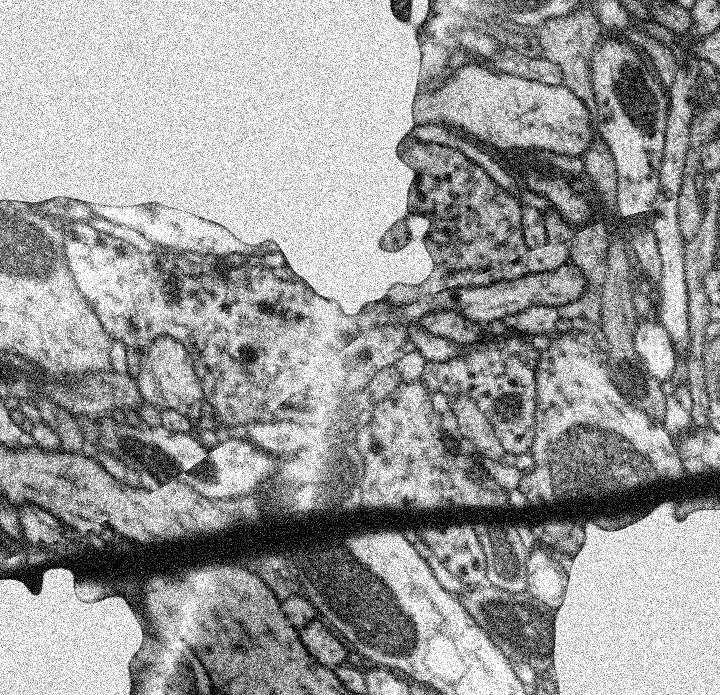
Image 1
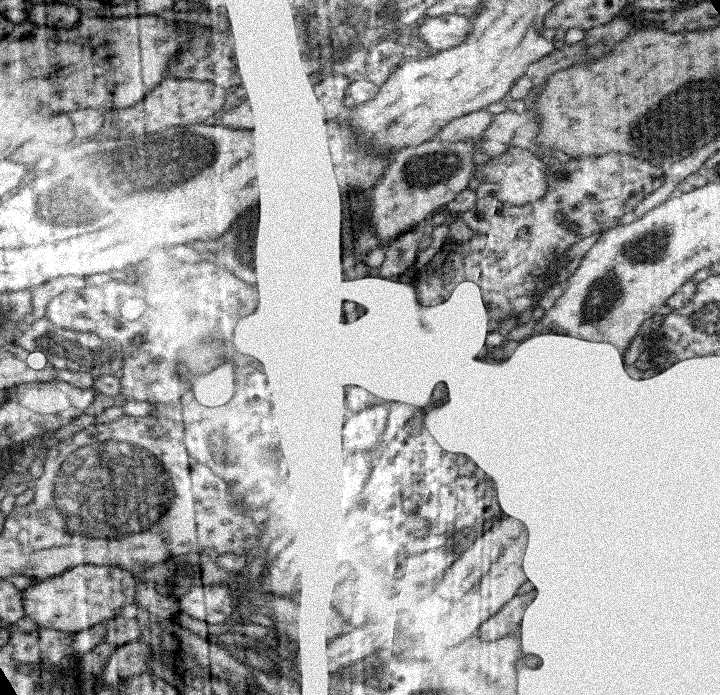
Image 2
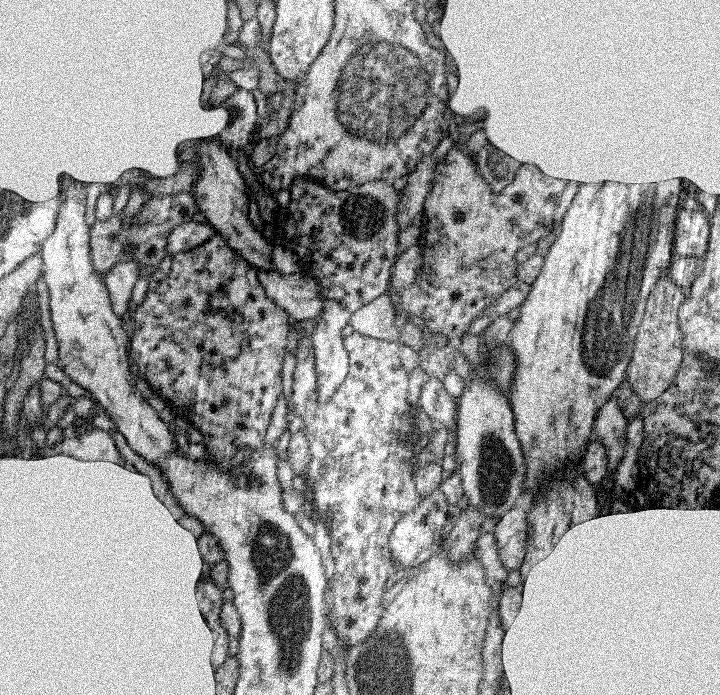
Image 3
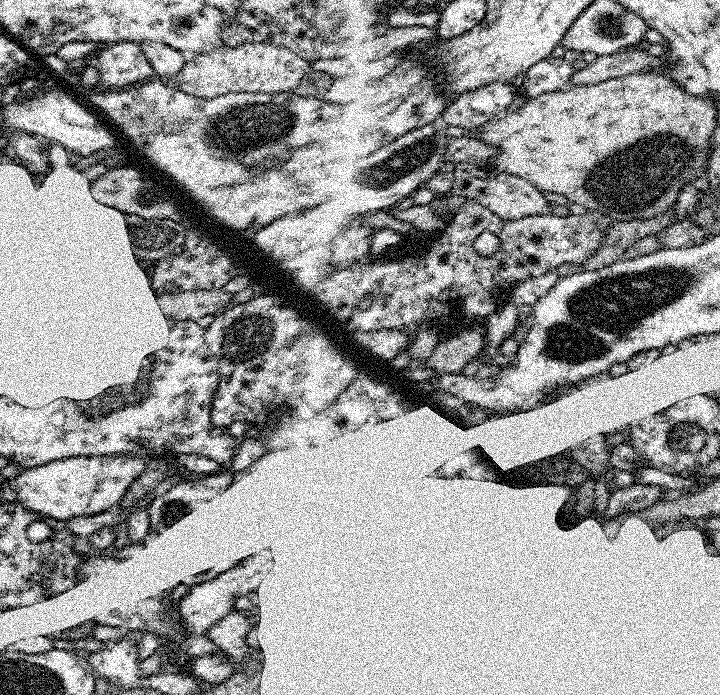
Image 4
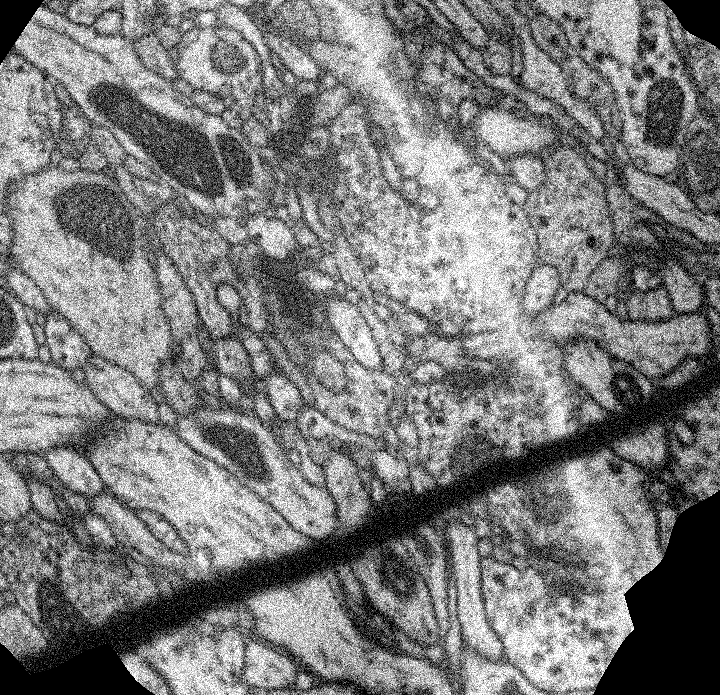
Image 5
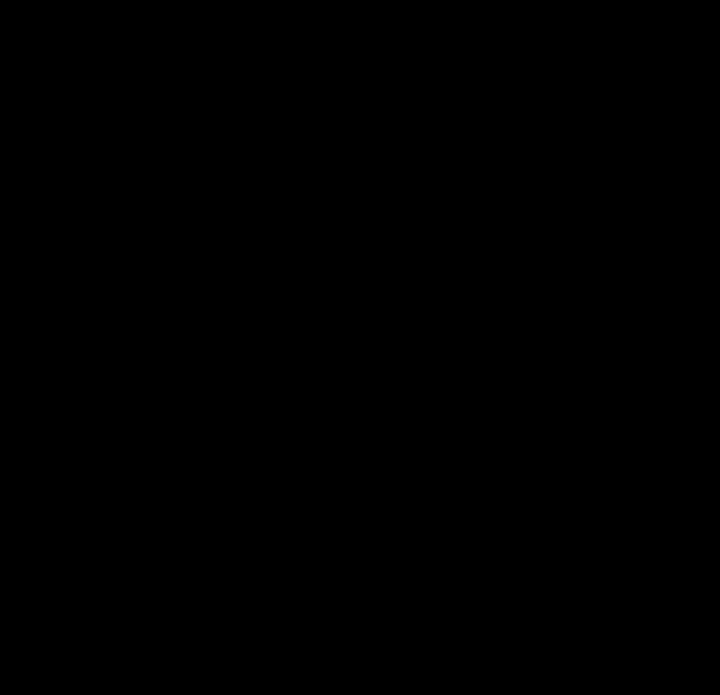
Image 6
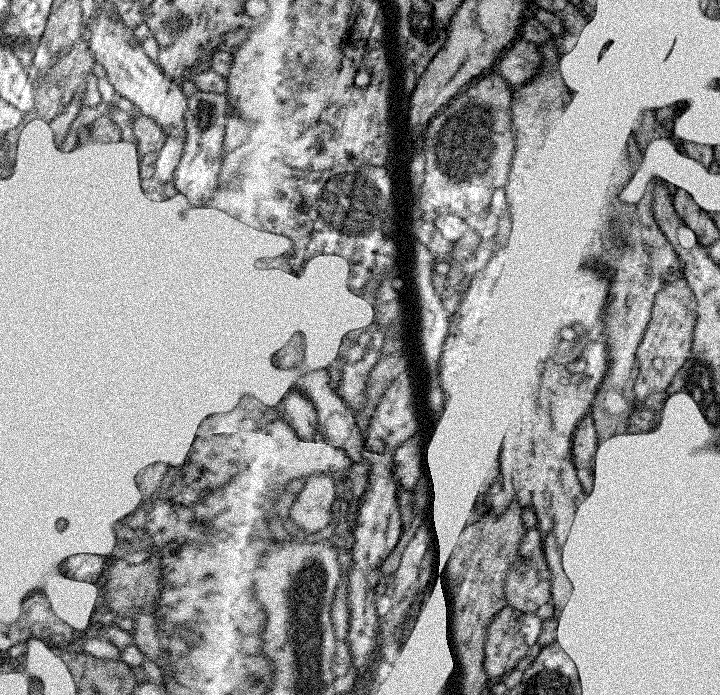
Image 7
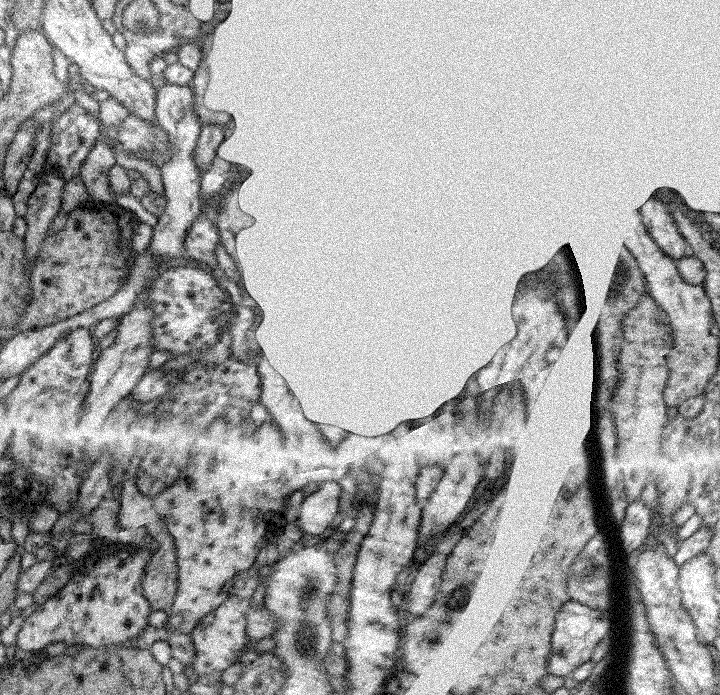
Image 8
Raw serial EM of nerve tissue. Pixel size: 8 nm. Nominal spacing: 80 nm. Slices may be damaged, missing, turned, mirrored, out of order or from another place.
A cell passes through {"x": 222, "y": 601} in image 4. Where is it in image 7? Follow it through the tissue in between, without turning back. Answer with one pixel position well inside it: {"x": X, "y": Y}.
{"x": 134, "y": 76}

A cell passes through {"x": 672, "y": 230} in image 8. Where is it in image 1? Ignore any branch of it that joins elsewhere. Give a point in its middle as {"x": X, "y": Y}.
{"x": 320, "y": 643}

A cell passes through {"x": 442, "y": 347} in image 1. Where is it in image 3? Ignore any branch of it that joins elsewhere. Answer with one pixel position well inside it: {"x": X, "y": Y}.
{"x": 333, "y": 362}

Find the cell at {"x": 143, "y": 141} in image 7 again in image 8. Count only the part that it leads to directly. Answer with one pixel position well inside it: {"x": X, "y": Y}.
{"x": 150, "y": 140}

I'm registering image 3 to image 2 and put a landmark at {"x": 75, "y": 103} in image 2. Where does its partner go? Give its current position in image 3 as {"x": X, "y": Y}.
{"x": 704, "y": 273}

